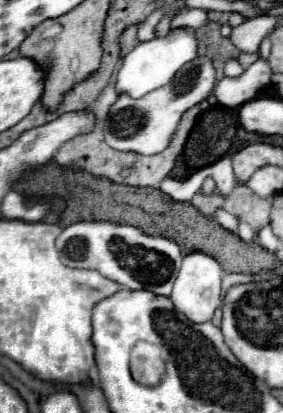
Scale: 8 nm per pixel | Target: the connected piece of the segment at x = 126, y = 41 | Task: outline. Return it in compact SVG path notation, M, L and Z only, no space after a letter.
M131 24L131 28L125 28L121 34L119 34L119 46L121 46L121 56L125 56L127 52L131 52L139 40L137 40L137 28L139 24Z

